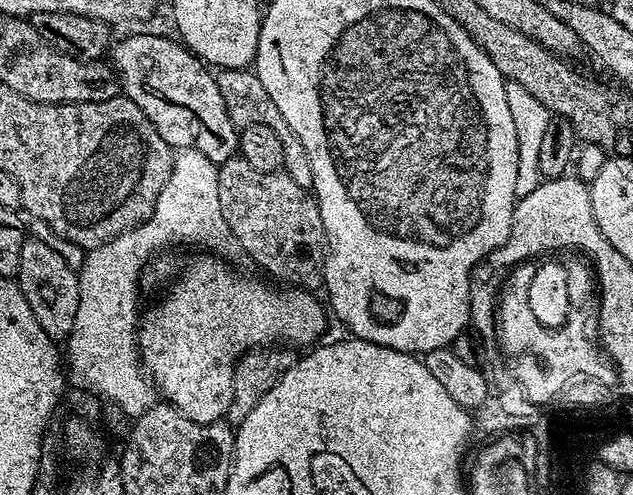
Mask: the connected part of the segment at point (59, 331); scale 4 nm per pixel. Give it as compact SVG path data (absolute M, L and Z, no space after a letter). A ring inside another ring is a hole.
M28 238L22 246L18 283L26 302L30 302L30 310L34 310L34 318L38 318L38 326L46 330L50 339L67 341L74 330L78 311L80 277L77 269L66 266L66 262L62 262L62 257L54 254L50 246L45 246L35 238Z

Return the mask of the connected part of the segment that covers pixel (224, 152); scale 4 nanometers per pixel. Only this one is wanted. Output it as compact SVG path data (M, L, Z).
M132 34L119 40L111 45L110 63L120 79L121 91L150 118L162 140L174 150L196 149L218 166L233 159L239 151L239 129L226 112L226 105L211 69L175 39L172 41L156 34Z

